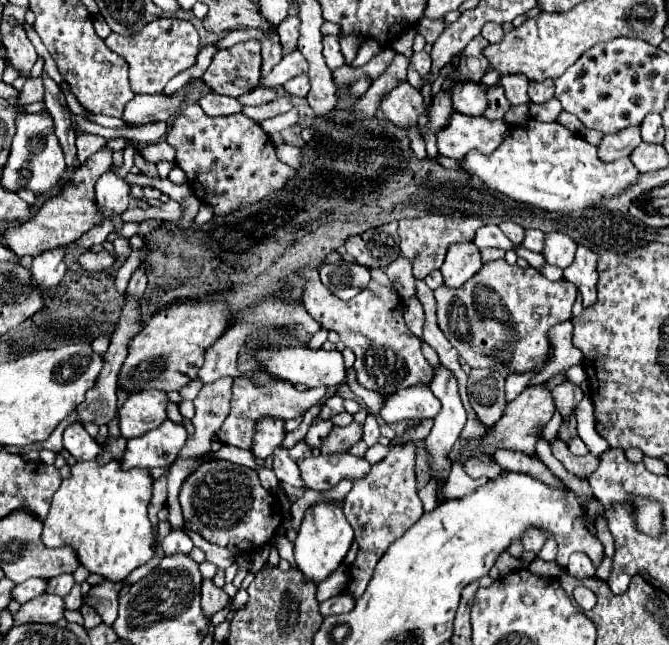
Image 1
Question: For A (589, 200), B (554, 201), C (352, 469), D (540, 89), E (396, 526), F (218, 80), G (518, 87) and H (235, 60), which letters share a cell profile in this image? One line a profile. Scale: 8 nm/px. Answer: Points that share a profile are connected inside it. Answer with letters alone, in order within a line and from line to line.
A B
C
D
E
F H
G

